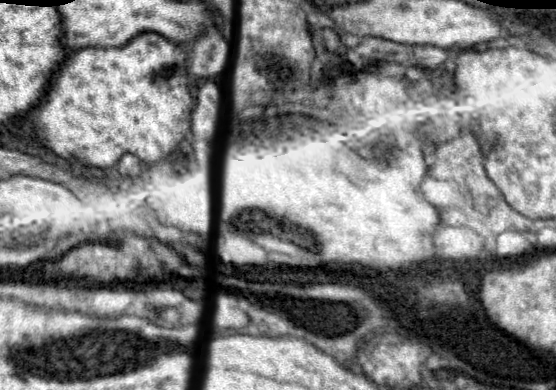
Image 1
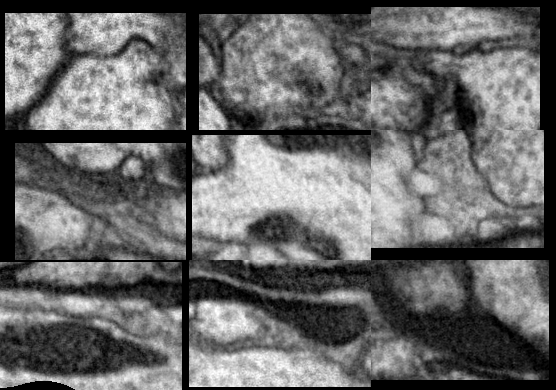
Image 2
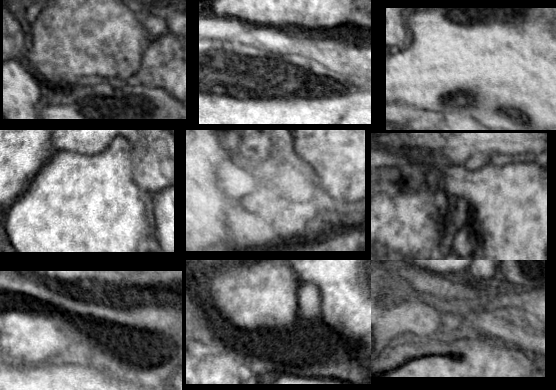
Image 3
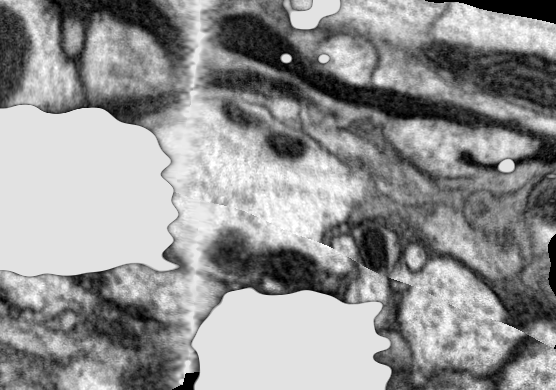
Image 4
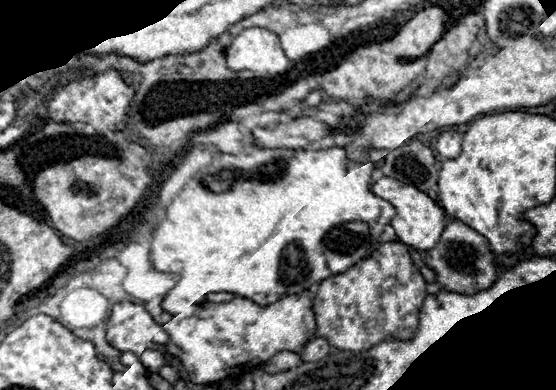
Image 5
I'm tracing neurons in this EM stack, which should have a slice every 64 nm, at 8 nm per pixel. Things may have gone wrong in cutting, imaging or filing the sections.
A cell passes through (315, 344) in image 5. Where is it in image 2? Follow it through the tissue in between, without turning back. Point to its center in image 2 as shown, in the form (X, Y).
(355, 55)

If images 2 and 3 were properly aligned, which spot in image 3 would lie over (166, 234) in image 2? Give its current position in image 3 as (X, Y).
(523, 328)

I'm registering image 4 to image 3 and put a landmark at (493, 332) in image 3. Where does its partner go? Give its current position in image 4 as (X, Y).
(422, 177)

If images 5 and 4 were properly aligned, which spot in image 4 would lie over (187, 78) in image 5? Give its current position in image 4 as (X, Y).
(283, 32)

